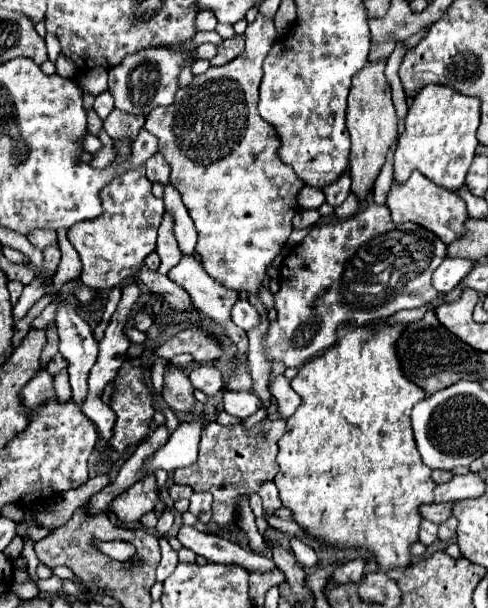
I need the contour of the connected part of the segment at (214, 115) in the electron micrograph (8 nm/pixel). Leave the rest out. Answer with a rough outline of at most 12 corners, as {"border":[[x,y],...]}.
{"border":[[279,38],[149,112],[209,276],[247,290],[253,388],[269,406],[257,298],[303,180],[257,112]]}

